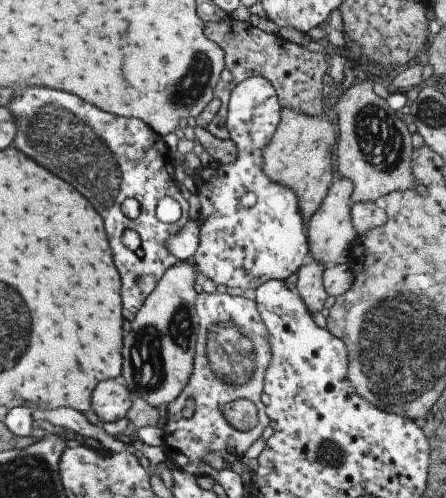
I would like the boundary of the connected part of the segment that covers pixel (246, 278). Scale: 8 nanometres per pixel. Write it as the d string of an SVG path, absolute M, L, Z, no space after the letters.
M249 77L237 83L228 98L225 126L229 139L237 149L237 159L229 164L213 164L203 167L193 177L200 208L198 214L199 242L191 261L195 270L209 278L213 284L221 284L240 290L255 290L267 280L286 280L305 262L309 255L305 221L299 214L297 196L291 188L271 182L261 172L262 152L269 144L280 119L280 107L273 87L261 77Z

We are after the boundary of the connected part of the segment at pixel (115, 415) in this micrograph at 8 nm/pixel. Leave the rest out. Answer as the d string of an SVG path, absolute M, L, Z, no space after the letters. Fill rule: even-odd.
M119 378L100 382L91 391L90 408L101 422L115 422L115 420L125 418L127 410L131 408L131 403L129 392Z

